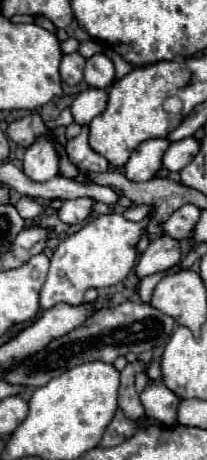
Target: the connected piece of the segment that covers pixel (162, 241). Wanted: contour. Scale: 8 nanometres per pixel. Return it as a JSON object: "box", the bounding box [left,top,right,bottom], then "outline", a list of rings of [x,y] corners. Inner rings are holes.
{"box":[135,235,181,277],"outline":[[[161,235],[149,243],[145,253],[141,253],[137,267],[135,267],[137,277],[147,277],[151,273],[169,269],[171,265],[179,263],[179,259],[181,259],[179,241],[169,235]]]}

